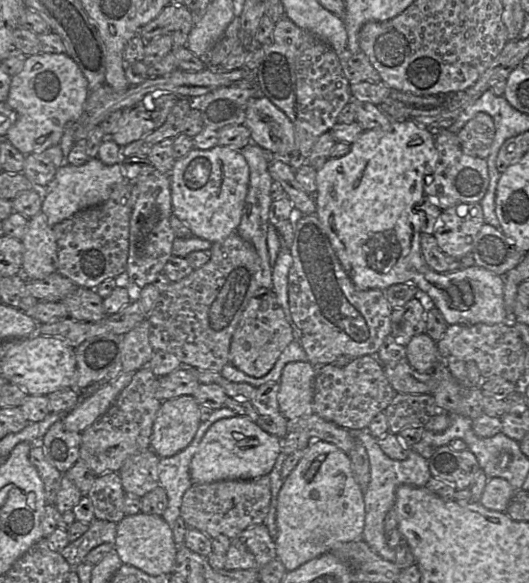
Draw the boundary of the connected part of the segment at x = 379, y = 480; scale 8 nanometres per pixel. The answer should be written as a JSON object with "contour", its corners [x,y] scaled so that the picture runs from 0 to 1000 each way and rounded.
{"contour":[[[694,736],[658,738],[662,746],[686,762],[699,794],[699,827],[688,844],[690,863],[690,899],[684,923],[698,935],[703,945],[728,961],[747,964],[747,942],[732,935],[726,911],[726,892],[733,877],[745,870],[749,858],[749,840],[756,832],[767,830],[783,835],[802,835],[815,820],[811,789],[796,782],[790,775],[775,772],[773,782],[766,789],[745,789],[735,786],[718,768],[715,755],[707,751]]]}

